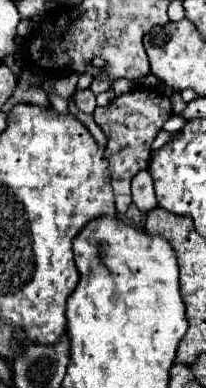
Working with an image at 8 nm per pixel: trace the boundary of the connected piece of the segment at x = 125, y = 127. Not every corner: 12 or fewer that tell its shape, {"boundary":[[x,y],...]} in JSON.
{"boundary":[[133,88],[93,120],[117,212],[131,204],[131,178],[149,166],[151,142],[171,116],[153,88]]}

